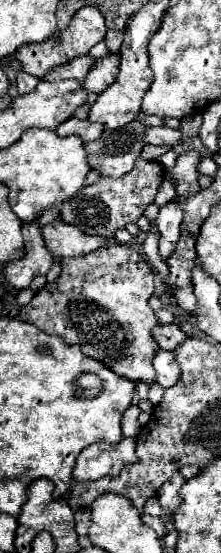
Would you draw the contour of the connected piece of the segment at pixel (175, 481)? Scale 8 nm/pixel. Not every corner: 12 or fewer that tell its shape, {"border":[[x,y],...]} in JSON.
{"border":[[177,472],[159,490],[161,506],[175,510],[181,504],[179,488],[187,480]]}

